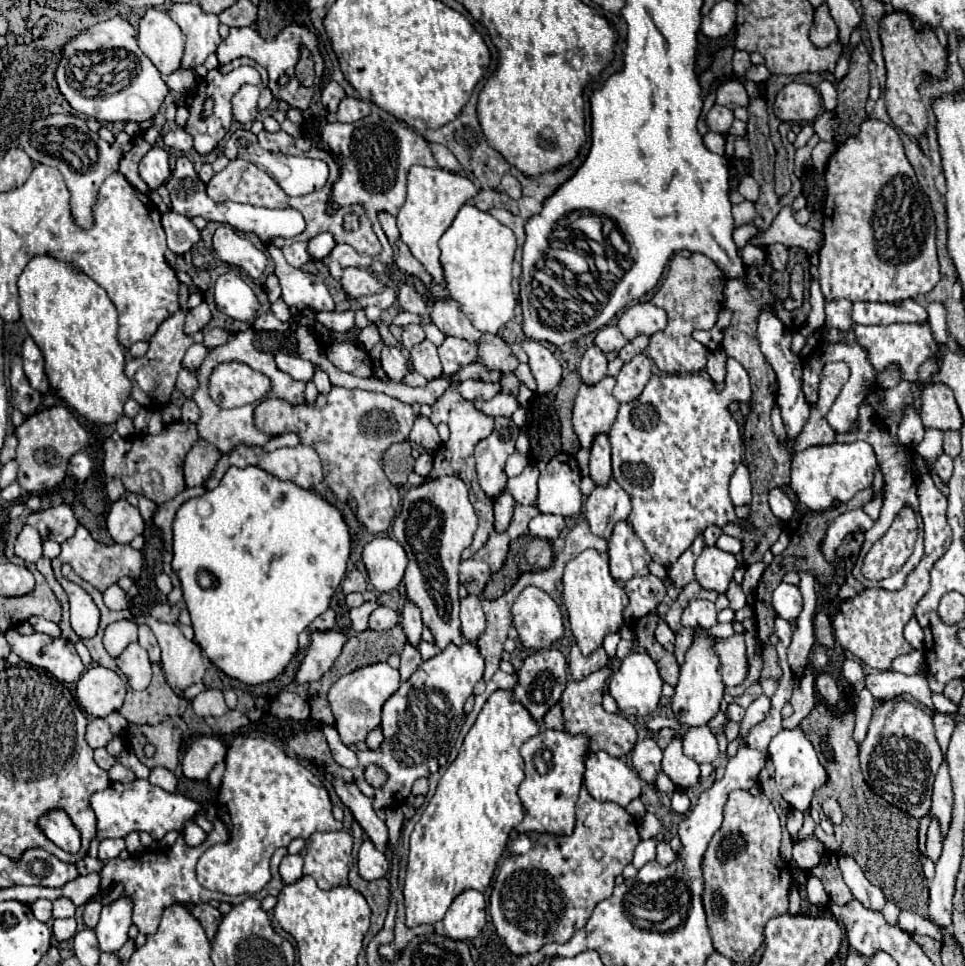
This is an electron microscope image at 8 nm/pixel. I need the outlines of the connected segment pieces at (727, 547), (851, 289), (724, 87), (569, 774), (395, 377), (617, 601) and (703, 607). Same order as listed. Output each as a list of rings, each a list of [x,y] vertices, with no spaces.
[[[721,535],[717,539],[717,547],[723,549],[723,551],[729,551],[729,553],[739,553],[743,549],[743,541],[735,539],[735,537],[729,537],[729,535]]]
[[[867,117],[855,137],[849,137],[829,157],[825,169],[827,199],[823,211],[823,245],[819,249],[819,283],[825,297],[845,297],[849,301],[917,299],[929,293],[939,281],[939,261],[935,249],[935,217],[927,195],[917,183],[915,171],[905,157],[903,141],[893,125]]]
[[[725,81],[719,85],[717,89],[717,103],[723,105],[723,107],[729,107],[729,109],[735,109],[735,107],[747,107],[749,105],[749,95],[743,87],[741,81]]]
[[[541,731],[537,737],[531,737],[523,747],[521,747],[521,755],[525,759],[525,781],[519,787],[519,797],[523,801],[525,807],[525,817],[523,821],[517,825],[519,833],[573,833],[575,827],[575,803],[577,803],[577,795],[581,789],[581,781],[583,781],[583,773],[585,773],[585,765],[583,765],[583,757],[587,753],[587,745],[589,739],[585,735],[569,735],[567,731]]]
[[[387,345],[383,347],[381,365],[383,365],[387,377],[395,383],[401,383],[403,377],[409,373],[407,371],[407,361],[405,361],[405,357],[401,355],[401,351],[397,347],[387,347]]]
[[[587,549],[577,555],[573,561],[567,563],[563,575],[563,603],[567,607],[571,633],[585,657],[589,657],[595,649],[603,645],[603,639],[609,633],[617,633],[623,625],[623,609],[627,607],[629,599],[623,587],[611,577],[609,563],[605,555],[597,553],[595,549]]]
[[[693,599],[689,601],[689,607],[683,611],[683,617],[681,617],[681,623],[683,627],[713,627],[717,623],[717,609],[715,609],[715,603],[707,601],[707,599]]]

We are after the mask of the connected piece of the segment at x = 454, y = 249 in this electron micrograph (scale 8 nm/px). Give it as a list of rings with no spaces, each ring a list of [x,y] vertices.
[[[463,205],[451,227],[439,239],[441,267],[445,285],[463,313],[471,319],[475,329],[483,333],[497,333],[515,309],[515,295],[511,289],[511,265],[515,255],[515,235],[501,225],[491,213],[479,211],[473,205]]]

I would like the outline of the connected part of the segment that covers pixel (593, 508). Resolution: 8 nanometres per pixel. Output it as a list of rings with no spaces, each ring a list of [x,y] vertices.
[[[615,479],[607,487],[595,487],[585,503],[585,517],[591,533],[603,539],[611,537],[615,523],[625,521],[631,513],[631,499]]]

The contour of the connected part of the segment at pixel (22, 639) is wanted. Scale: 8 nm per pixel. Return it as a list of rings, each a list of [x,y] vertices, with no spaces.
[[[9,629],[5,637],[11,649],[25,663],[49,671],[63,683],[77,681],[85,671],[85,665],[81,663],[73,643],[67,639],[53,639],[45,633],[19,635],[15,629]]]

